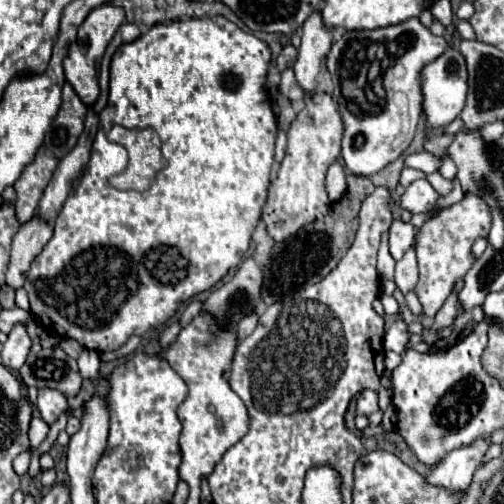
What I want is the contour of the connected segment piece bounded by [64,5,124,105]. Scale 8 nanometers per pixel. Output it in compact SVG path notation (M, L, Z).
M100 5L96 7L80 25L78 29L78 39L76 43L70 45L70 51L64 59L64 75L66 81L72 85L72 89L78 93L78 97L82 99L84 105L94 105L98 95L100 95L100 85L98 85L98 67L100 61L104 57L104 51L108 47L108 43L112 41L114 33L118 31L118 27L124 23L124 13L122 7L114 7L114 5Z

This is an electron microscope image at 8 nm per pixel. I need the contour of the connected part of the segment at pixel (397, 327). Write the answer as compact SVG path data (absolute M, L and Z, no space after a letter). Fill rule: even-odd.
M394 321L394 325L388 327L388 331L384 333L382 345L386 351L394 351L394 353L402 353L406 343L408 343L408 325L404 321Z

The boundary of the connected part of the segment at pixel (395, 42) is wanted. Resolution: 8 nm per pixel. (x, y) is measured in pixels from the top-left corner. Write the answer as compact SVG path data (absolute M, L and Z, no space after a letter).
M416 17L374 31L346 31L334 41L328 71L344 121L342 157L350 173L370 177L408 149L422 115L422 93L418 89L422 65L436 61L444 51L444 37L432 35Z

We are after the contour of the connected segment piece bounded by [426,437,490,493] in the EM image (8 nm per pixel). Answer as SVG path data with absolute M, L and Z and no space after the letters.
M478 439L470 447L450 451L432 471L426 475L428 485L444 487L450 493L462 493L470 487L472 475L480 465L486 449L490 447L488 439Z

